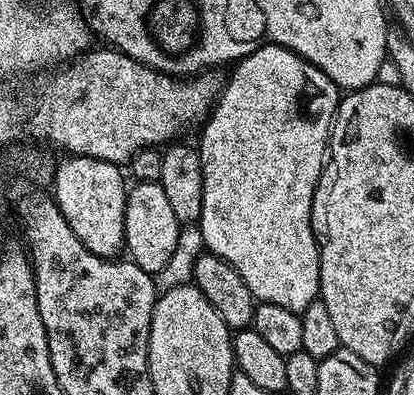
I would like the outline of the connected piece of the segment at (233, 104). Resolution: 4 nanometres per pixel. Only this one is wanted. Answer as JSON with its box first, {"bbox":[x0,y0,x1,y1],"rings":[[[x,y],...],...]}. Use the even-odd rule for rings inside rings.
{"bbox":[196,46,340,314],"rings":[[[262,46],[253,50],[248,56],[239,58],[233,63],[234,70],[225,79],[222,92],[206,119],[202,130],[202,143],[197,143],[196,149],[202,157],[202,175],[204,176],[204,204],[202,215],[198,217],[196,225],[201,228],[204,236],[206,250],[211,254],[220,256],[240,272],[244,284],[248,284],[248,292],[258,302],[268,304],[280,304],[280,308],[288,308],[292,312],[301,314],[308,304],[312,304],[319,297],[318,285],[320,284],[320,264],[318,263],[318,242],[314,239],[314,230],[310,227],[310,213],[312,212],[312,196],[318,187],[318,181],[324,169],[324,163],[328,158],[330,144],[330,127],[334,124],[334,114],[338,110],[340,101],[340,88],[320,68],[316,68],[308,60],[304,60],[296,52],[292,52],[283,46]]]}

